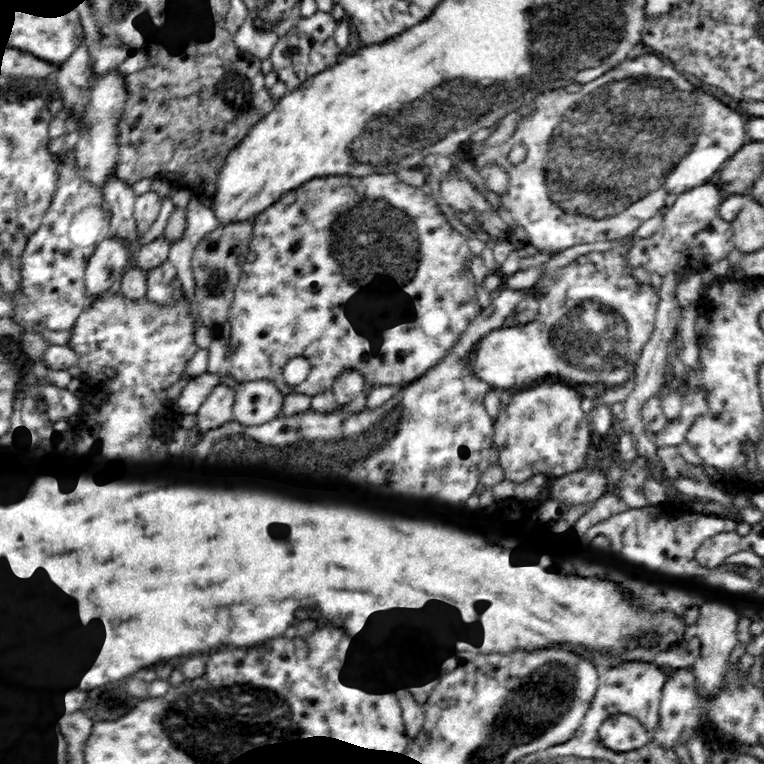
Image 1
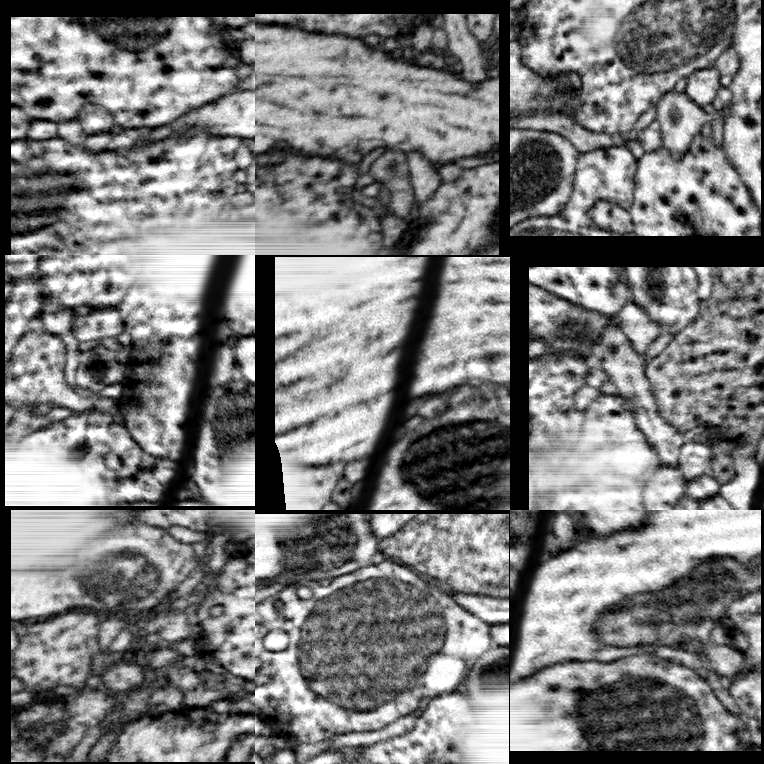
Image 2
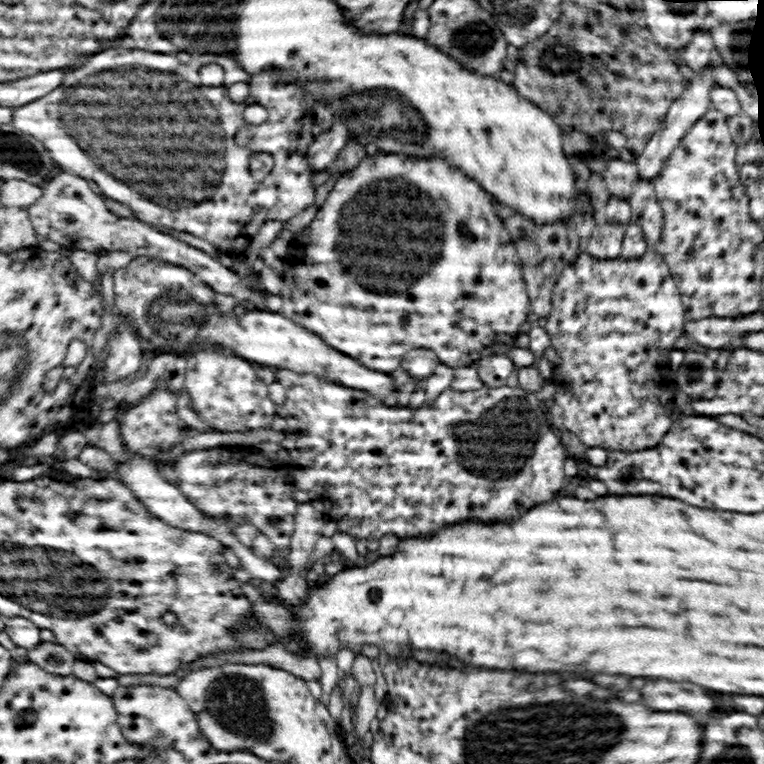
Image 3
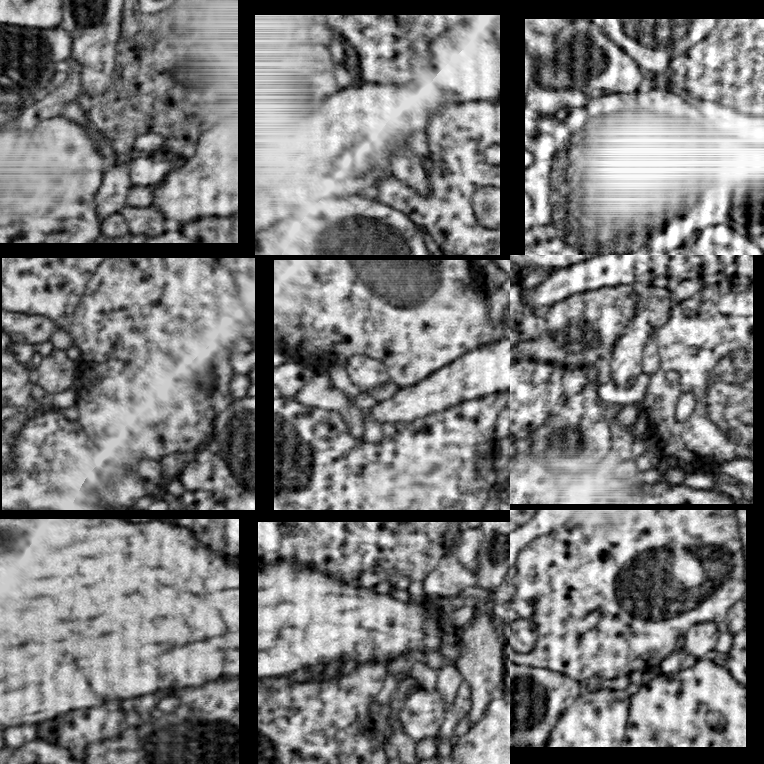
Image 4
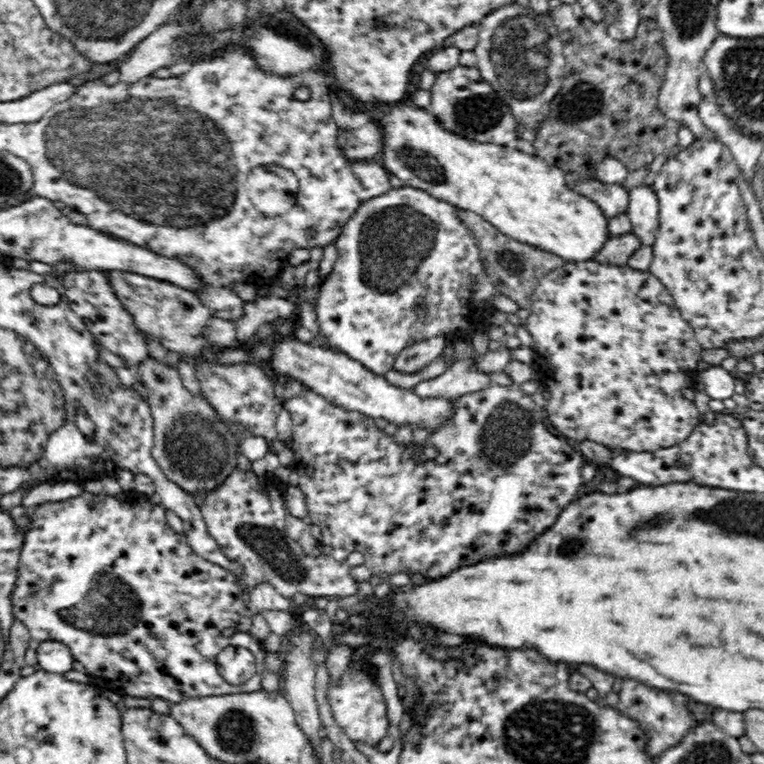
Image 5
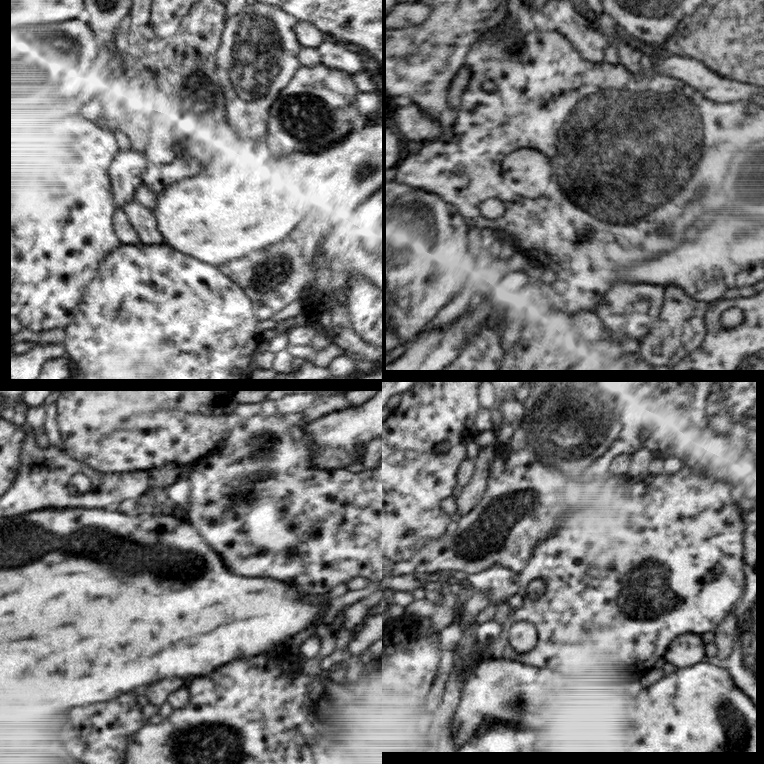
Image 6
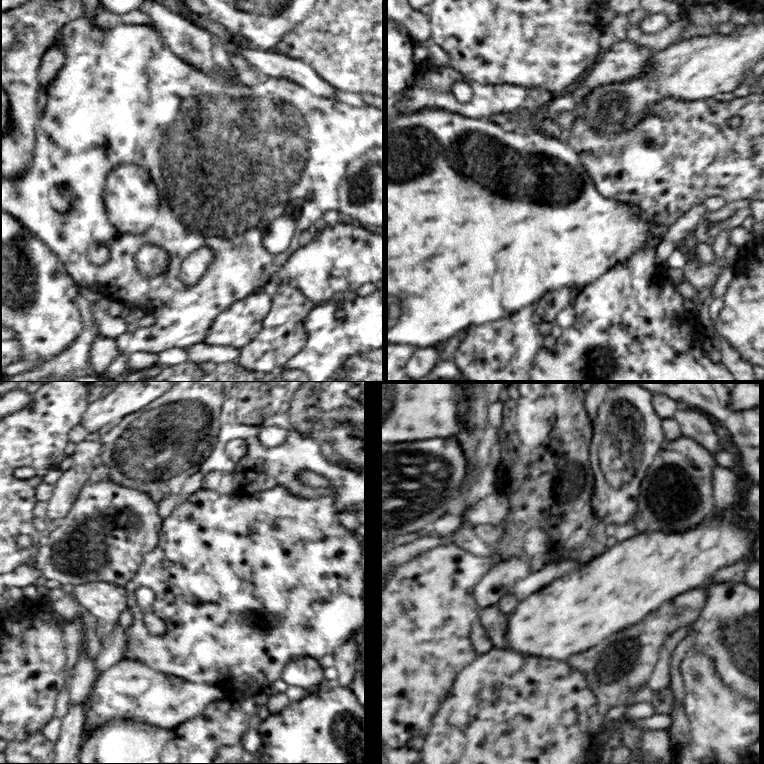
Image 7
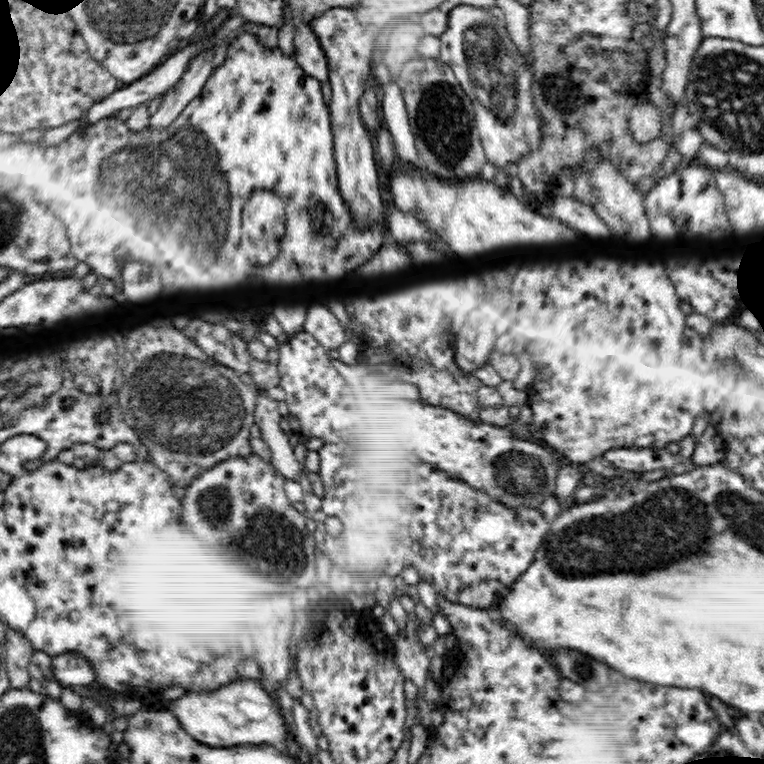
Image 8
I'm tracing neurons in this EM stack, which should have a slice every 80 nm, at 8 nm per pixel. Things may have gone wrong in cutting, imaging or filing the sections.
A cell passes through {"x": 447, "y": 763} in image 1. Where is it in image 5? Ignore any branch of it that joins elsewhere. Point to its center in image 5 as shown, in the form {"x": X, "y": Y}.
{"x": 258, "y": 728}

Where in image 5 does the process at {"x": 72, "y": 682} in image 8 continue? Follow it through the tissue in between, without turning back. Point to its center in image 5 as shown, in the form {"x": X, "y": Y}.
{"x": 54, "y": 656}

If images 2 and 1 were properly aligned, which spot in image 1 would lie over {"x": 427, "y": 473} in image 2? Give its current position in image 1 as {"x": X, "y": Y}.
{"x": 189, "y": 731}

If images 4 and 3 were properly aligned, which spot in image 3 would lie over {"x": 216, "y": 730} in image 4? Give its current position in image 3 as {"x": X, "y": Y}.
{"x": 513, "y": 720}

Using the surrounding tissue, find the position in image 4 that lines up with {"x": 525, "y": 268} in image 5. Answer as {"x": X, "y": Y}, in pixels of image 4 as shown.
{"x": 248, "y": 263}

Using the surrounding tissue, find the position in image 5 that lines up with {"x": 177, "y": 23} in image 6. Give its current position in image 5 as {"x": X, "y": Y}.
{"x": 610, "y": 32}

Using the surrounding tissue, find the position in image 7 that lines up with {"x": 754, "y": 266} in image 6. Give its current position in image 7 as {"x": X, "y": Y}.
{"x": 363, "y": 267}

